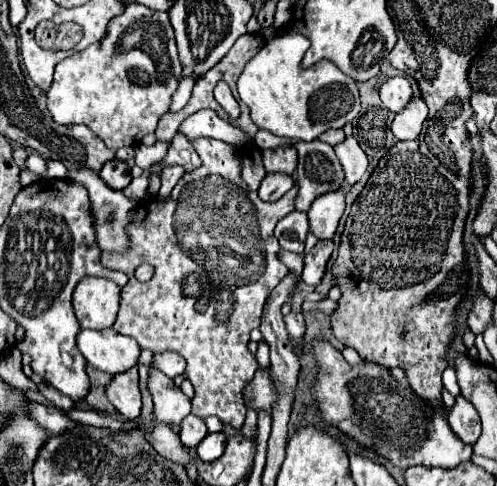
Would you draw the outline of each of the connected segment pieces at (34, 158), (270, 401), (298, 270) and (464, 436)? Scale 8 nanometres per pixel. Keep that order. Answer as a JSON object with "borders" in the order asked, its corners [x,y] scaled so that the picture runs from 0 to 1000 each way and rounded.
{"borders":[[[[62,315],[50,327],[50,340],[54,340],[54,348],[62,348],[66,356],[74,356],[74,360],[87,364],[87,356],[91,356],[91,327],[82,327],[74,315]]],[[[521,755],[513,763],[509,780],[493,792],[489,821],[493,821],[493,833],[501,842],[509,842],[513,850],[521,850],[521,846],[545,850],[549,846],[549,833],[557,829],[561,813],[557,813],[553,784],[545,780],[545,763],[541,759],[525,759]]],[[[565,514],[561,533],[571,541],[584,558],[590,558],[598,572],[606,568],[610,556],[610,523],[596,523],[581,516]]],[[[915,817],[915,833],[899,846],[899,866],[911,891],[932,912],[956,912],[964,899],[964,854],[936,817]]]]}

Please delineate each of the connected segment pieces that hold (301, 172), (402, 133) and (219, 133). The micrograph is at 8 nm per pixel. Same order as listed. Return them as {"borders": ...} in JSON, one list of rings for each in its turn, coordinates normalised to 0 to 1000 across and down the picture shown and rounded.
{"borders":[[[[598,290],[594,307],[602,315],[602,335],[594,348],[594,368],[602,381],[594,405],[598,434],[622,434],[630,405],[670,393],[694,377],[686,335],[666,298],[634,290]]],[[[831,200],[819,220],[799,233],[791,257],[787,257],[787,270],[795,278],[795,286],[807,286],[807,290],[819,290],[819,286],[839,286],[847,278],[847,265],[851,265],[851,253],[859,245],[859,216],[847,200]]],[[[416,224],[388,233],[372,253],[364,253],[360,270],[368,270],[380,286],[388,282],[429,282],[445,290],[453,286],[473,302],[485,302],[493,290],[493,278],[477,261],[461,257],[457,249],[441,245],[429,228],[416,228]]]]}

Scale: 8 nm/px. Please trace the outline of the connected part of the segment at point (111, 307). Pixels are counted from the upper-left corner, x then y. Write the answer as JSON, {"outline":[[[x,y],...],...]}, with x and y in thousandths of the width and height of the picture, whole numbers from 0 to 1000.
{"outline":[[[167,570],[147,603],[147,636],[167,677],[215,677],[239,636],[243,591],[223,574]]]}

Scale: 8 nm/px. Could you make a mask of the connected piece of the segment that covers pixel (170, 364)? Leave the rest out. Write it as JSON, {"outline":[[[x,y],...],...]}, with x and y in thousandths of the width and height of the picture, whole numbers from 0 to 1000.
{"outline":[[[316,726],[308,739],[316,759],[324,759],[344,780],[352,780],[356,772],[368,772],[372,763],[372,739],[360,726]]]}

